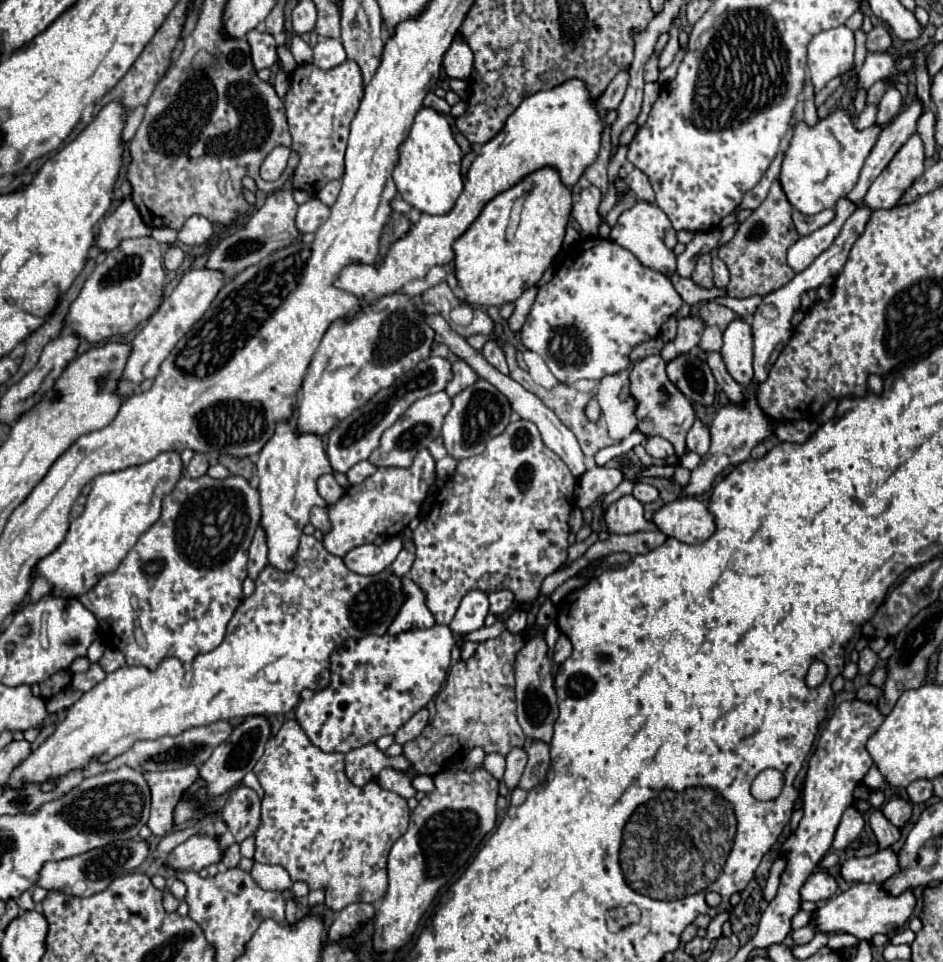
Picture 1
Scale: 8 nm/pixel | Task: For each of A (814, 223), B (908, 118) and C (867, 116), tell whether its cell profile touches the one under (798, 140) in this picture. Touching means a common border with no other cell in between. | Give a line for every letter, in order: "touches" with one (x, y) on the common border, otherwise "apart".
A: touches (812, 214)
B: touches (863, 163)
C: touches (858, 128)

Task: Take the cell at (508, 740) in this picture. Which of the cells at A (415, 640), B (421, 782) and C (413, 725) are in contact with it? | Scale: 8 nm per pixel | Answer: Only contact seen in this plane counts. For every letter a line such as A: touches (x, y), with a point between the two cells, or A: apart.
A: touches (444, 681)
B: touches (423, 774)
C: touches (421, 731)

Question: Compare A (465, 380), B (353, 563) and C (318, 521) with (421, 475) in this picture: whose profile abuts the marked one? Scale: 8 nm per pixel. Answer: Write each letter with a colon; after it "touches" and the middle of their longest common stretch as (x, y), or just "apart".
A: apart
B: touches (356, 546)
C: touches (328, 519)

